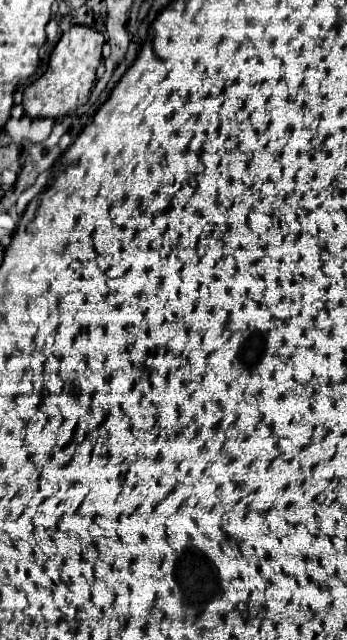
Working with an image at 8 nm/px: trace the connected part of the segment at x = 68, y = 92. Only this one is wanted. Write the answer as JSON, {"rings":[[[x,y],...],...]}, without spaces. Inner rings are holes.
{"rings":[[[71,25],[71,29],[65,31],[61,35],[61,41],[55,45],[47,71],[23,91],[25,113],[31,119],[37,119],[37,117],[59,119],[75,111],[79,105],[87,103],[91,85],[95,81],[97,65],[101,63],[103,43],[105,43],[105,37],[101,31],[87,25]]]}

